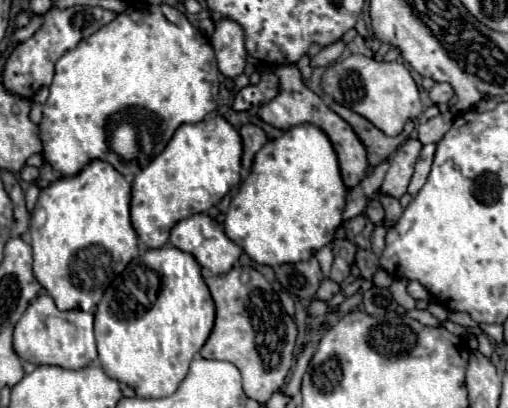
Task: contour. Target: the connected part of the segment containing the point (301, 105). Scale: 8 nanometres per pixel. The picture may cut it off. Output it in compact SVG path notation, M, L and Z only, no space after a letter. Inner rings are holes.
M285 64L285 66L279 66L275 70L275 74L279 76L281 80L281 90L279 90L279 96L275 96L275 100L267 102L261 106L259 110L259 118L275 128L281 128L281 130L287 130L295 124L303 124L303 122L309 122L309 124L315 124L319 126L333 142L333 148L339 156L339 166L341 166L341 176L343 176L343 182L347 188L353 188L357 186L367 174L369 174L369 160L367 160L367 150L363 146L363 142L359 140L359 136L355 134L355 130L339 116L335 114L315 92L311 92L303 80L301 80L301 72L297 70L295 64Z

